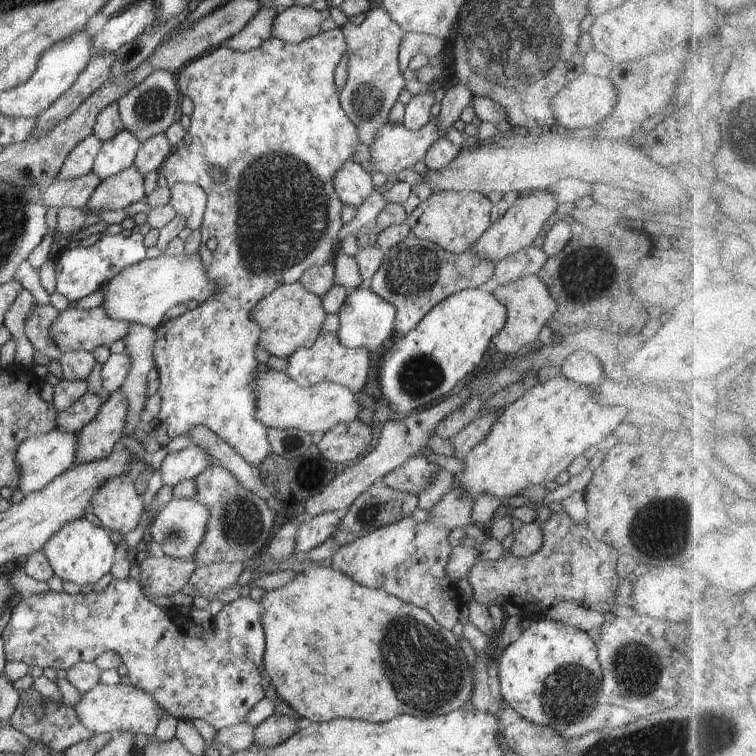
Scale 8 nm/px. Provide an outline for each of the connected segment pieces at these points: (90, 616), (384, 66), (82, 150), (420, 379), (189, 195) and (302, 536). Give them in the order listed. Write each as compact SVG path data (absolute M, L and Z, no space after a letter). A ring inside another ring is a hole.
M126 578L124 580L114 579L106 588L101 589L100 592L88 592L88 594L67 594L64 591L61 592L46 592L46 594L34 594L22 599L18 606L13 609L10 614L10 622L6 626L5 630L2 630L2 640L4 641L4 654L6 655L6 661L18 661L24 662L29 667L40 666L45 669L46 667L54 668L56 670L68 671L73 665L80 662L88 662L96 660L98 656L101 656L105 651L116 652L121 657L124 665L128 668L128 678L130 679L131 686L144 690L147 694L150 694L154 701L171 717L176 719L188 719L188 720L205 720L208 727L213 727L215 730L220 731L224 728L241 724L246 720L248 712L263 700L269 689L271 688L270 682L265 678L265 671L263 666L263 656L265 652L265 635L260 622L262 618L262 604L260 601L252 600L249 596L239 597L237 600L225 604L224 608L216 614L212 623L205 626L198 626L194 621L194 618L190 616L184 616L179 614L174 608L166 609L160 608L153 604L150 599L142 593L142 588L139 582L136 582L134 578Z
M377 3L366 13L366 20L355 25L348 20L341 32L348 52L348 80L339 92L339 102L344 113L356 124L360 141L372 146L376 132L389 122L390 110L404 90L406 79L399 68L399 52L406 30L390 18L390 14Z
M95 135L84 138L69 154L55 180L71 180L89 174L102 148L102 142Z
M476 287L464 289L448 296L437 306L434 306L420 322L410 330L409 334L394 338L392 348L382 356L380 364L380 392L382 398L388 400L390 408L395 413L408 414L412 409L422 409L422 406L448 395L458 382L467 380L479 371L480 360L484 352L491 346L492 337L506 324L506 307L491 293Z
M178 182L169 188L171 193L170 206L180 216L186 218L186 227L195 231L202 226L208 196L196 184Z
M336 511L326 512L316 517L298 518L299 532L296 534L295 552L308 552L321 546L340 524L342 514Z

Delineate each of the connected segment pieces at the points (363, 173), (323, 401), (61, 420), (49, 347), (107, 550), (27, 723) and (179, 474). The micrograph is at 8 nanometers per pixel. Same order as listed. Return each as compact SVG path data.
M346 162L334 176L334 190L344 205L358 209L375 190L372 174L356 162Z
M270 370L260 373L258 380L254 382L254 392L256 420L262 422L266 428L295 429L317 438L338 424L359 420L360 403L356 398L358 392L334 382L325 381L310 387L302 387L288 374Z
M86 392L81 400L74 402L71 409L60 412L56 418L56 427L71 434L80 432L102 407L102 400L94 392Z
M51 304L48 306L37 305L25 322L26 338L32 342L34 349L42 352L49 359L60 359L62 354L62 350L56 346L52 336L48 336L52 322L55 322L59 314L60 312Z
M82 519L68 522L58 533L42 546L41 552L46 556L54 575L63 582L73 582L77 585L96 584L102 577L111 572L116 557L116 546L110 538L110 533L103 527Z
M44 699L44 718L38 718L32 710L24 708L22 702L18 704L16 711L10 716L9 726L15 730L26 734L36 744L42 744L42 748L54 752L54 754L63 754L70 746L74 744L90 740L94 736L92 730L88 730L86 726L82 725L80 719L74 710L74 707L66 706L66 704L58 704L52 702L50 699Z
M192 443L179 452L169 453L164 458L159 469L162 472L162 482L165 486L174 488L182 480L196 479L211 463L210 454Z

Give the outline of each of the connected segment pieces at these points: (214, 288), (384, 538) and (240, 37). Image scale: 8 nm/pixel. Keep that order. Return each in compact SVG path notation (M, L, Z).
M162 253L158 258L145 258L132 266L124 268L120 274L104 285L104 303L101 308L113 320L127 321L146 325L156 330L163 324L166 312L180 304L195 301L202 304L218 294L218 284L206 274L206 266L202 258L196 254L166 256Z
M411 515L395 524L372 530L356 542L342 545L331 557L332 568L350 576L356 583L384 590L403 602L428 610L442 628L458 631L464 600L458 594L457 582L450 580L446 574L446 564L452 552L448 542L450 532L452 530L446 526L430 522L418 523Z
M284 7L263 8L254 20L250 20L243 30L223 43L223 47L229 47L234 51L250 51L261 46L268 38L271 38L272 24Z

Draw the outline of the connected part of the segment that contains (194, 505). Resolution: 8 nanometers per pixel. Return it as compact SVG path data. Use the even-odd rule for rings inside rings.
M173 498L164 508L158 509L150 525L150 536L164 551L165 556L177 560L193 561L198 546L202 546L202 538L206 536L206 528L210 520L210 510L196 502L195 499Z

